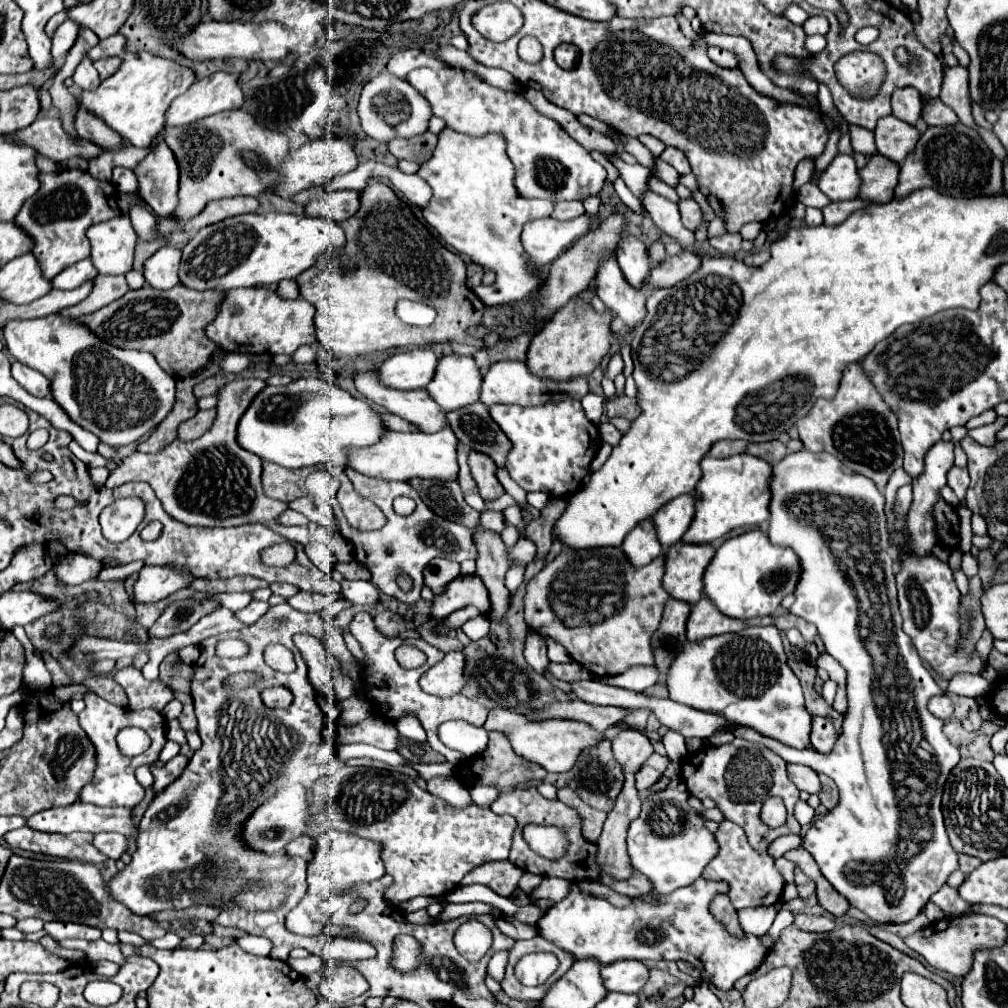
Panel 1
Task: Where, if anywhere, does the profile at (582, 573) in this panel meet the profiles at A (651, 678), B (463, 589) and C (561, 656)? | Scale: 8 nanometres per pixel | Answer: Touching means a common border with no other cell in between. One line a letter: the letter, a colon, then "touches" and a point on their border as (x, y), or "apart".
A: touches (627, 670)
B: apart
C: touches (560, 644)

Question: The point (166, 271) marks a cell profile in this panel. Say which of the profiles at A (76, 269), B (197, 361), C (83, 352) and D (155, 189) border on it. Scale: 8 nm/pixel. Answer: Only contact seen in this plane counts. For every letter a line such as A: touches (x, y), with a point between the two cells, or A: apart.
A: apart
B: touches (161, 289)
C: apart
D: apart

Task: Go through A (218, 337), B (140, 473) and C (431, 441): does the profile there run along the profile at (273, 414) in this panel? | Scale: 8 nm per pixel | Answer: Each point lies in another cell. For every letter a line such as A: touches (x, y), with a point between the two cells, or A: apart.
A: apart
B: touches (238, 423)
C: touches (364, 447)

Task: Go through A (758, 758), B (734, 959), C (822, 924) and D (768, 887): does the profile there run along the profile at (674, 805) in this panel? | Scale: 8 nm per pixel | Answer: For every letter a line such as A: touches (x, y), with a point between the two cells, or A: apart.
A: touches (685, 786)
B: touches (677, 888)
C: apart
D: touches (715, 856)

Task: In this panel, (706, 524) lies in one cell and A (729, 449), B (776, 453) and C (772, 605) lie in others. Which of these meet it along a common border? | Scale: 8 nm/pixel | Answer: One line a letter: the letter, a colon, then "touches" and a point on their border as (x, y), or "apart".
A: touches (725, 457)
B: touches (759, 457)
C: touches (754, 526)

